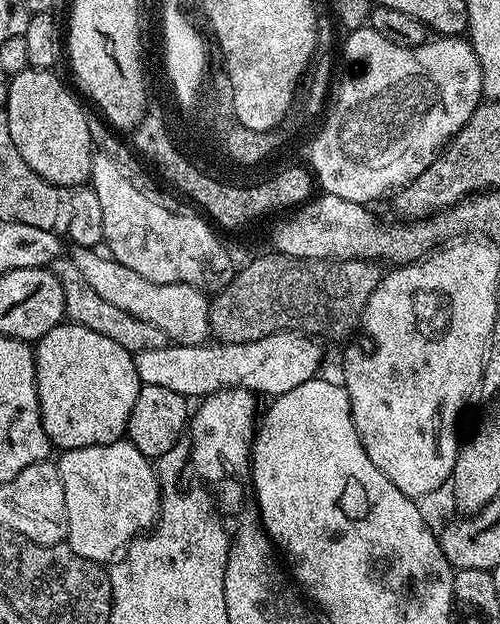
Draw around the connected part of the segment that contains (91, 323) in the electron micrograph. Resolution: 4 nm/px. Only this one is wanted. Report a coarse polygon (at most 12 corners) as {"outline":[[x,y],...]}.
{"outline":[[69,256],[48,268],[64,287],[66,317],[133,354],[164,333],[100,299]]}

